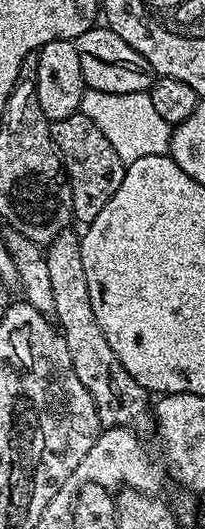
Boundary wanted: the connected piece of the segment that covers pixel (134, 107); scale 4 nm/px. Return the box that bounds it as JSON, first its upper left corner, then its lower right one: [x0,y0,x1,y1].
[80,88,171,163]

